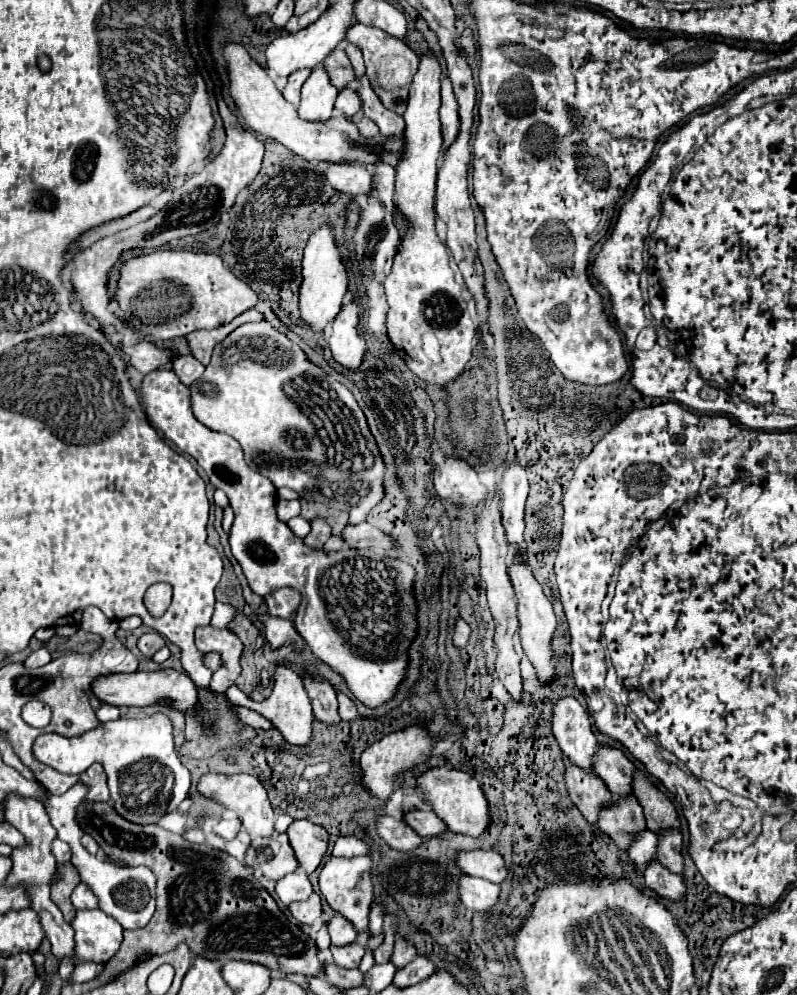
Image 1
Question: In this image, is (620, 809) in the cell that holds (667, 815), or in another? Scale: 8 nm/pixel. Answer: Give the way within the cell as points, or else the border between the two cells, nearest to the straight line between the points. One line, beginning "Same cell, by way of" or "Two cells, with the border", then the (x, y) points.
Two cells, with the border (634, 795), (634, 797), (639, 801), (639, 804), (643, 807), (647, 829)

